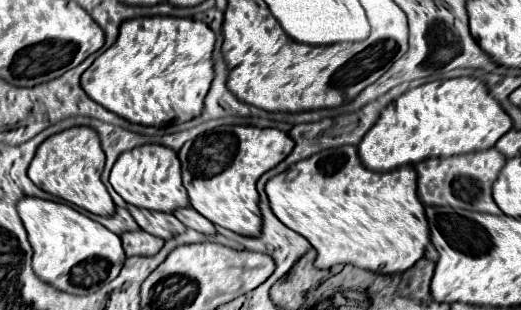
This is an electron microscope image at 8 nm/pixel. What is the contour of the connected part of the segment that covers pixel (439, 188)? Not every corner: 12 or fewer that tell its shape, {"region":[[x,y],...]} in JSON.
{"region":[[497,149],[415,165],[419,199],[501,215]]}

